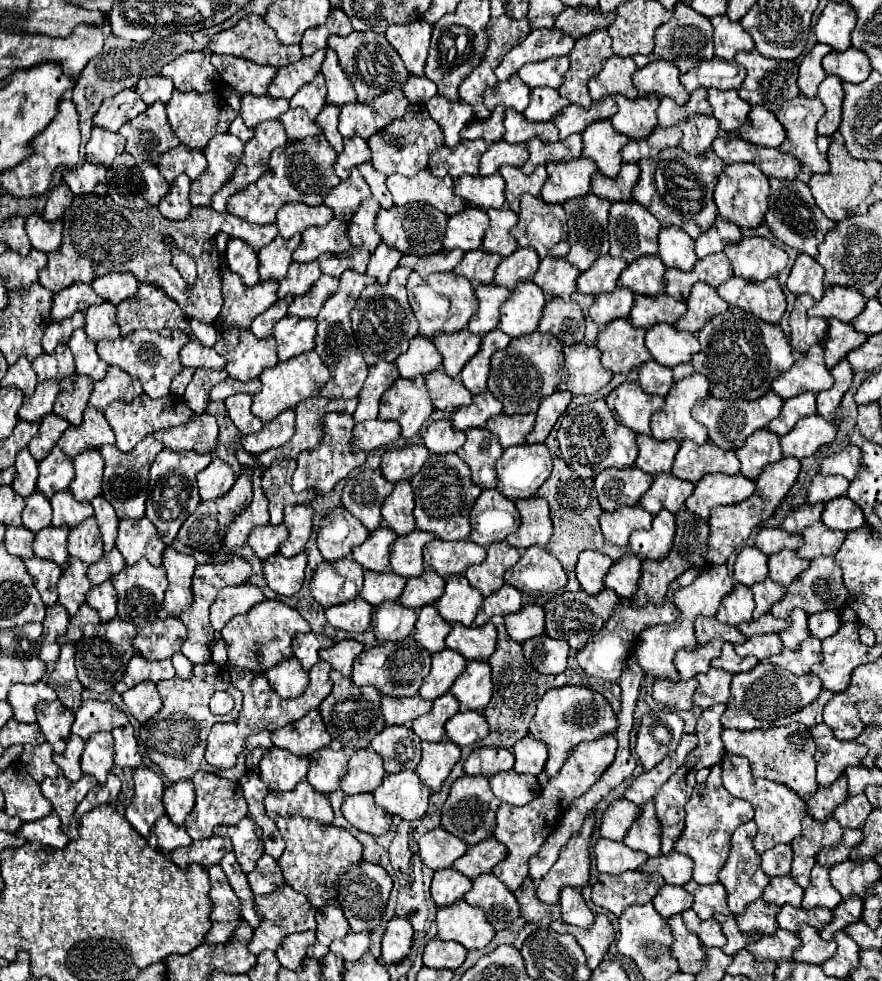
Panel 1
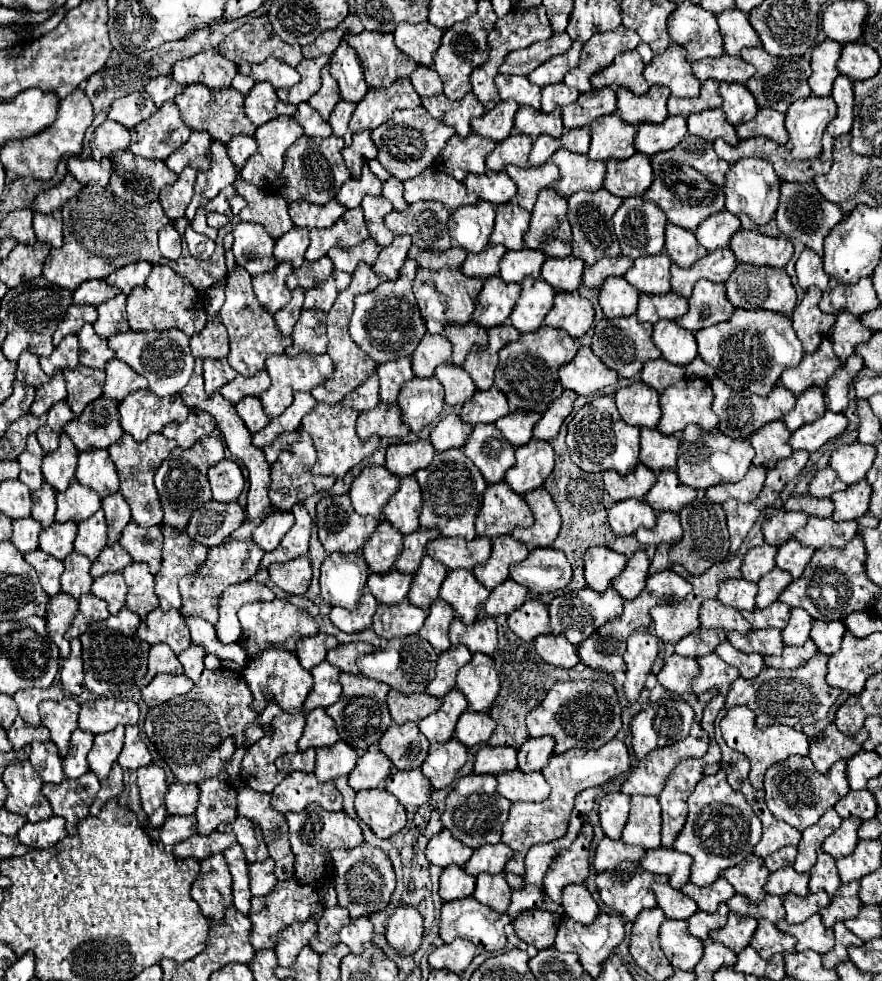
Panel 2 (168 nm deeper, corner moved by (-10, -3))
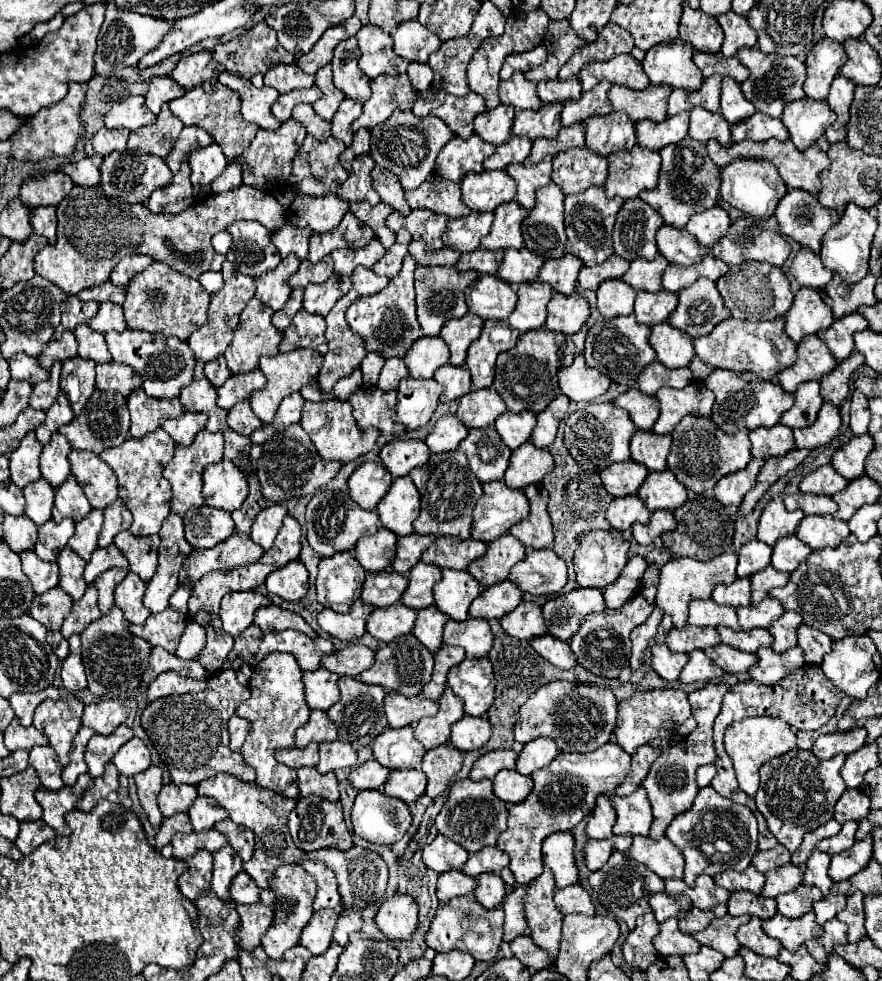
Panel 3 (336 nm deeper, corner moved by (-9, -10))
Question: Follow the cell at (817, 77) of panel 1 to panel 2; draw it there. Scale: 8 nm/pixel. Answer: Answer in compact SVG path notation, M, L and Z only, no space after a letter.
M824 40L812 50L812 76L808 80L812 88L812 96L830 96L832 82L838 76L836 62L840 58L842 44L834 40Z

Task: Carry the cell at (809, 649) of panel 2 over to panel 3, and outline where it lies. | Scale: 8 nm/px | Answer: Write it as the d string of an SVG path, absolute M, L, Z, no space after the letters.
M763 647L761 651L757 651L759 657L759 665L753 667L753 671L749 671L751 679L761 681L765 685L773 685L779 679L783 679L785 675L793 673L797 667L805 665L805 657L801 647L793 647L785 653L775 653L769 647Z

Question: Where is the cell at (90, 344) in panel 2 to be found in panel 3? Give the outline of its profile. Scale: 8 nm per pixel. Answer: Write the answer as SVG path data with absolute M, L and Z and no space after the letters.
M77 325L75 337L79 343L79 357L81 359L93 359L95 363L109 363L111 355L107 351L105 337L97 331L93 331L89 325Z

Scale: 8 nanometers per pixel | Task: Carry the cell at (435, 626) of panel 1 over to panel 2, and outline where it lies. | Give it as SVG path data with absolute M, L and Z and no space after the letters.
M434 600L428 612L428 618L422 626L422 630L418 632L422 638L426 638L436 652L444 652L450 648L450 640L448 640L448 628L450 622L454 620L454 610L450 608L448 602L444 600Z

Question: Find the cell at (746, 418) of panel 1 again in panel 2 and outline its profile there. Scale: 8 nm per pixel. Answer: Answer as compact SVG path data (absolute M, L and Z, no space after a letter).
M714 378L712 382L712 390L714 390L714 404L712 410L718 414L720 424L718 430L730 438L748 438L752 432L760 430L764 424L772 422L772 420L782 420L796 404L796 396L784 388L784 386L774 386L772 392L768 396L758 396L758 394L742 394L732 390L730 386L722 384L722 380Z

